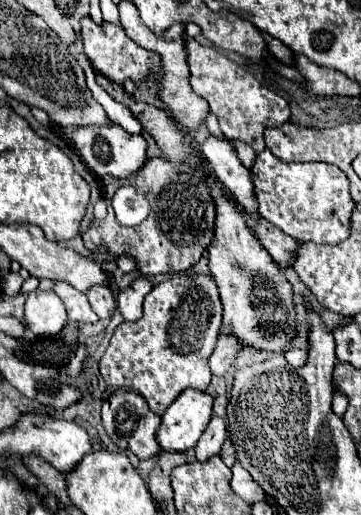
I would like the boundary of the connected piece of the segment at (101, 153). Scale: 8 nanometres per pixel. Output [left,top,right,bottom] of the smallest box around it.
[72,126,146,178]

